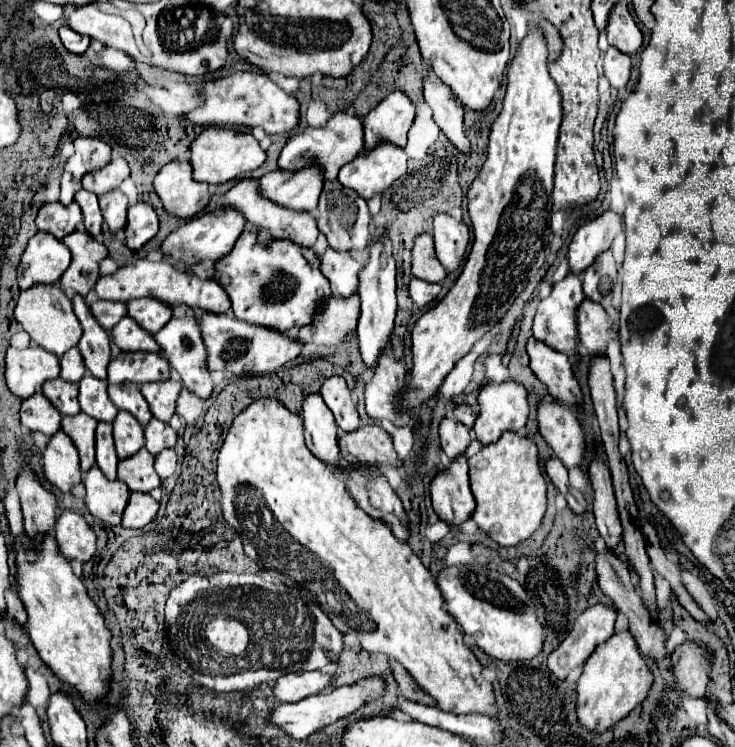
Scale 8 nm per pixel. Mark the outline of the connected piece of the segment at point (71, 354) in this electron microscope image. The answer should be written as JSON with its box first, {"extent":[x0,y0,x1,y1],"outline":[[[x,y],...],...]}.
{"extent":[61,347,85,383],"outline":[[[73,347],[61,357],[61,377],[69,383],[79,383],[83,375],[85,375],[83,357],[81,357],[79,349]]]}

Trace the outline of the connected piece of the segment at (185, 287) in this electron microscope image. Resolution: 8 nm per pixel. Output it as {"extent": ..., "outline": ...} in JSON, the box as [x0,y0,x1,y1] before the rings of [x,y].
{"extent":[95,259,231,313],"outline":[[[139,259],[135,263],[123,265],[117,273],[99,277],[99,281],[95,285],[95,293],[99,295],[99,299],[107,299],[107,301],[131,301],[131,299],[151,295],[151,297],[167,303],[167,305],[173,305],[173,307],[185,303],[187,307],[193,307],[193,309],[201,307],[201,309],[213,311],[213,313],[225,313],[231,307],[227,293],[223,291],[223,287],[215,279],[199,279],[193,273],[177,271],[167,261],[153,263],[153,261]]]}

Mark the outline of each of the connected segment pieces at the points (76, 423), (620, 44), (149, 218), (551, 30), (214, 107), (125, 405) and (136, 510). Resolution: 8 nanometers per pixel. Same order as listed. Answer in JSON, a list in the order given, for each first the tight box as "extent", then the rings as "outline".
[{"extent":[61,411,97,473],"outline":[[[81,411],[77,415],[63,417],[61,427],[65,429],[65,433],[71,437],[71,441],[75,443],[75,447],[79,451],[81,473],[87,473],[91,469],[91,465],[95,463],[95,427],[97,427],[97,421],[93,421],[93,417],[85,415]]]},{"extent":[605,1,643,55],"outline":[[[619,1],[611,9],[609,27],[605,27],[605,35],[607,35],[609,45],[617,47],[619,51],[623,51],[627,55],[633,55],[643,43],[643,35],[641,35],[639,27],[635,25],[635,21],[623,1]]]},{"extent":[125,203,159,251],"outline":[[[137,203],[129,207],[127,225],[125,225],[125,241],[131,251],[141,249],[149,239],[153,239],[157,235],[157,229],[159,229],[159,221],[151,205]]]},{"extent":[541,21,563,61],"outline":[[[541,21],[541,29],[545,35],[545,43],[547,43],[547,51],[549,51],[549,61],[555,61],[563,49],[563,41],[559,31],[549,23],[549,21]]]},{"extent":[183,71,299,133],"outline":[[[237,71],[221,79],[211,79],[203,85],[203,107],[197,107],[183,115],[185,121],[195,125],[241,125],[241,127],[263,127],[265,133],[291,131],[299,121],[299,103],[295,97],[279,89],[265,73]]]},{"extent":[109,385,153,427],"outline":[[[109,385],[109,397],[115,403],[117,409],[125,409],[129,411],[143,427],[149,423],[149,419],[153,417],[149,411],[149,405],[139,389],[139,385]]]},{"extent":[123,493,159,529],"outline":[[[131,493],[129,503],[125,507],[123,513],[123,527],[131,527],[131,529],[139,529],[145,527],[147,523],[151,523],[155,519],[159,511],[159,501],[155,501],[149,493]]]}]

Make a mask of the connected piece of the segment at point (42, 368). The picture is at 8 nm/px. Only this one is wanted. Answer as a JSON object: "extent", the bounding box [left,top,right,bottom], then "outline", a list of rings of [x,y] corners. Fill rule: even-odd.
{"extent":[5,345,59,399],"outline":[[[29,345],[25,349],[9,347],[5,363],[7,385],[21,399],[39,391],[47,379],[59,377],[59,357],[39,345]]]}

